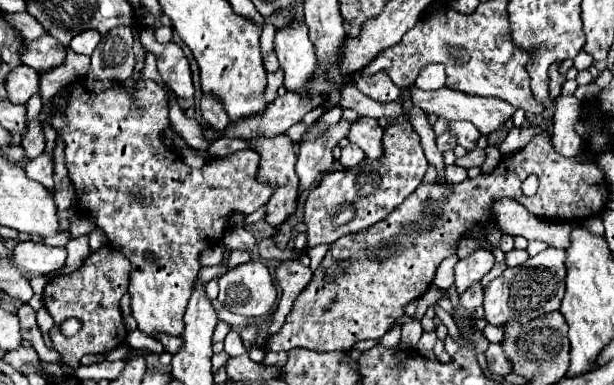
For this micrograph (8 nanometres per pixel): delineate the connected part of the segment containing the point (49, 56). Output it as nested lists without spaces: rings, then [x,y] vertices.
[[[46,35],[44,39],[36,39],[28,43],[28,51],[24,53],[24,65],[46,73],[58,65],[62,65],[66,59],[66,47],[58,43],[52,35]]]

